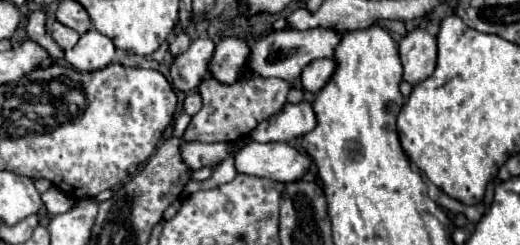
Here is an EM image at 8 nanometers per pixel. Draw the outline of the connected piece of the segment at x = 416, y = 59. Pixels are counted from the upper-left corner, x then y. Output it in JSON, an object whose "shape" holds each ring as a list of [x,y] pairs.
{"shape":[[[421,28],[407,32],[399,42],[399,56],[403,64],[403,80],[417,84],[433,74],[437,64],[437,40]]]}

